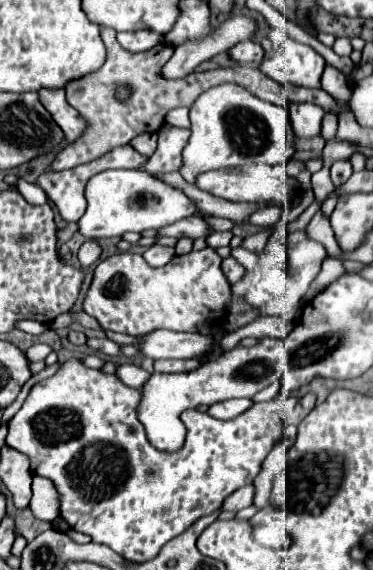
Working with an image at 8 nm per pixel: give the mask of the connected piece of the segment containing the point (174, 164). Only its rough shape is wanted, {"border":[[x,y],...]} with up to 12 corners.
{"border":[[186,128],[158,134],[158,148],[142,170],[178,172]]}

